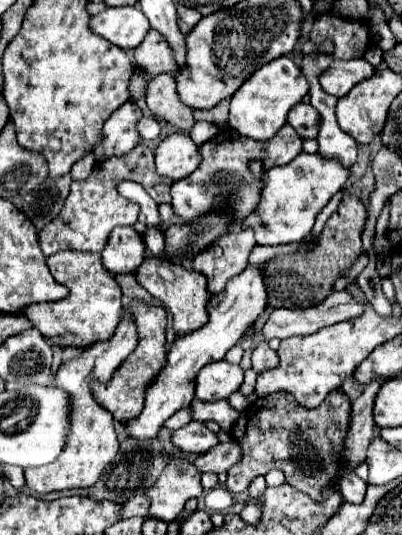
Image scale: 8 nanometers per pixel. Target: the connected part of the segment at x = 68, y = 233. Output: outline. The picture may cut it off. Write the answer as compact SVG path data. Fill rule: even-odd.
M138 143L130 153L122 157L110 157L104 161L98 161L94 165L94 171L88 179L72 181L70 195L56 219L52 219L38 235L40 249L48 257L56 251L70 249L70 251L102 251L108 235L118 225L134 225L138 219L138 205L118 195L116 187L124 180L132 180L144 186L147 193L158 204L170 203L170 185L172 179L166 179L154 171L154 151L146 147L144 143Z

